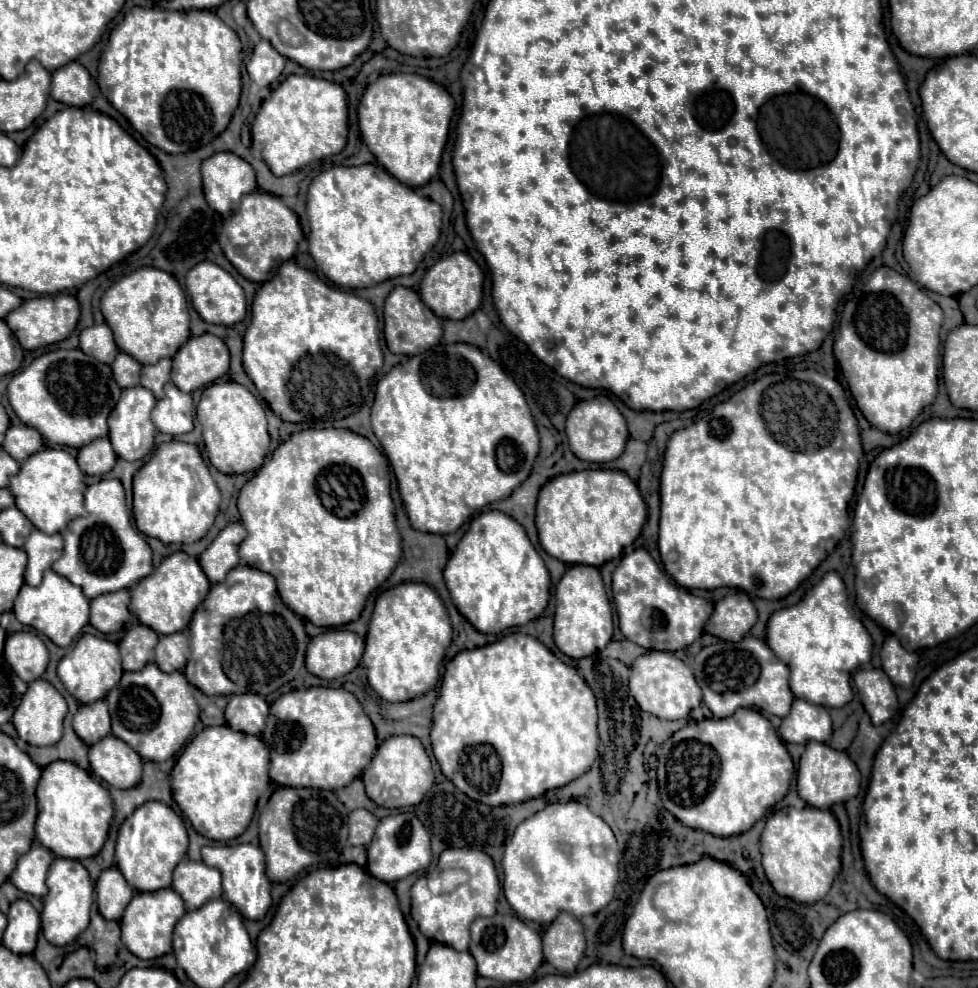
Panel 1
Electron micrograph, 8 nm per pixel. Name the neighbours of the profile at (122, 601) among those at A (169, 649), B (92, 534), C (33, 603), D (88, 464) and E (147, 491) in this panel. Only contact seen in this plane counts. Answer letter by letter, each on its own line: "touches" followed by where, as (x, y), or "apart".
A: apart
B: touches (108, 593)
C: touches (89, 610)
D: apart
E: apart

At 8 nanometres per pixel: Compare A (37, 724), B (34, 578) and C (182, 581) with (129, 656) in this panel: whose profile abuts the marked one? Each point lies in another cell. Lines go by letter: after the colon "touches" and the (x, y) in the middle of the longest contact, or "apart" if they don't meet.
A: apart
B: apart
C: touches (148, 627)

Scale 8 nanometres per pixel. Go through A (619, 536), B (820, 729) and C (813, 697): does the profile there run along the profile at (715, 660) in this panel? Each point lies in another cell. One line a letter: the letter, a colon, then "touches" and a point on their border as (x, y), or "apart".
A: apart
B: touches (790, 708)
C: touches (784, 662)

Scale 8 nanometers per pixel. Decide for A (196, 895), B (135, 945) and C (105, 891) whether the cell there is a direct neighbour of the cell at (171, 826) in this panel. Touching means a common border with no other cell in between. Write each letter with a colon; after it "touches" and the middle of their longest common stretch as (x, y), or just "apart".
A: touches (174, 869)
B: touches (153, 891)
C: touches (125, 878)

